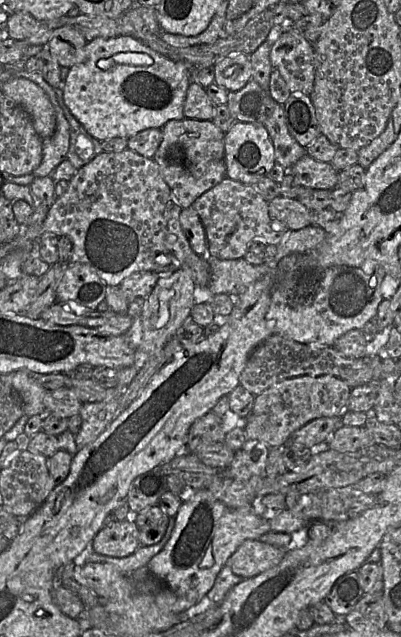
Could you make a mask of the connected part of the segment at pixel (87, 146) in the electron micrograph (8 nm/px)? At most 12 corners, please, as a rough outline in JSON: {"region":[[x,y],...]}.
{"region":[[61,100],[70,127],[66,159],[76,170],[104,152]]}

